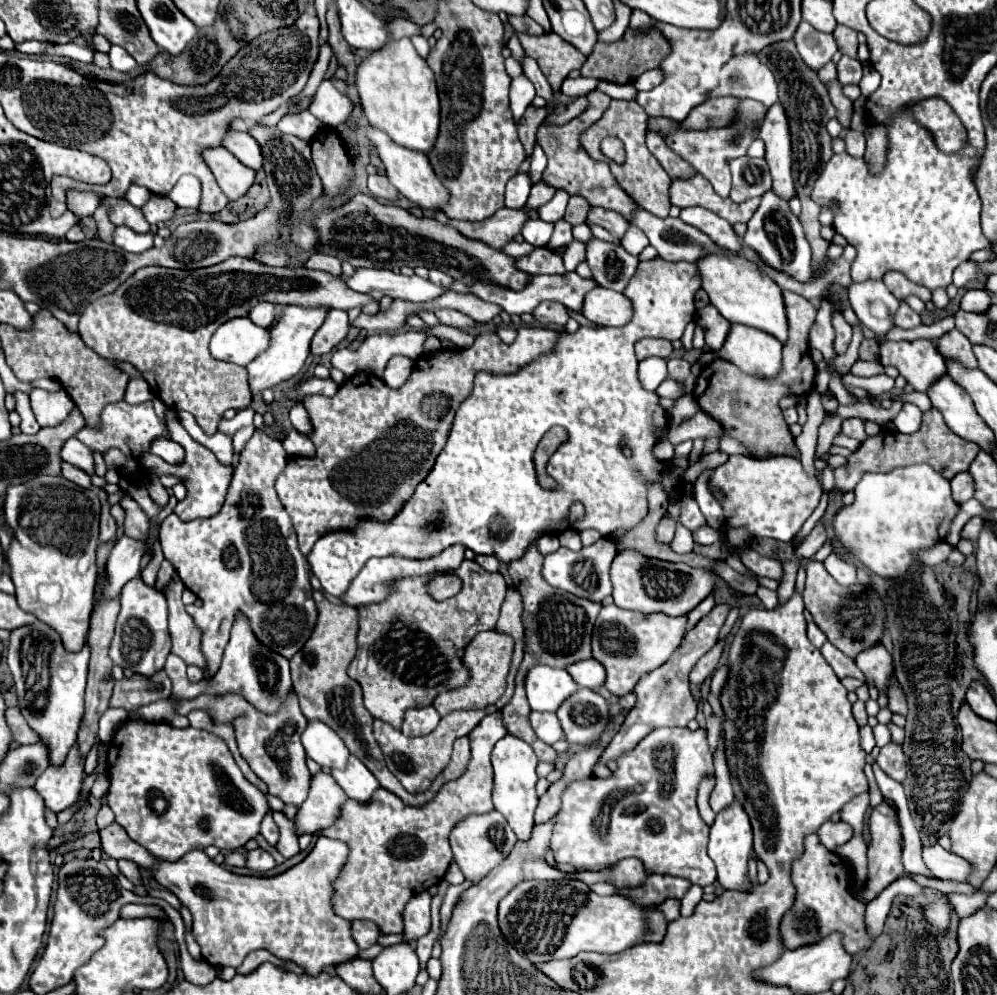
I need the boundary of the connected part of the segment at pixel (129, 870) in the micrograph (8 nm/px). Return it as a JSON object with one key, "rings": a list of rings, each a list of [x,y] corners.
{"rings":[[[118,860],[118,866],[120,866],[122,874],[124,874],[132,884],[136,884],[136,886],[142,884],[142,874],[140,874],[138,864],[134,864],[134,862],[130,862],[130,860]]]}

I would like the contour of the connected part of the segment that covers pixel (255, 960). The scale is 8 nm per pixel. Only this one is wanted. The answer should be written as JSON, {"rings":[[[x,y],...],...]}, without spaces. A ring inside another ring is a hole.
{"rings":[[[258,950],[258,952],[252,952],[252,954],[248,954],[246,956],[246,960],[242,962],[242,966],[238,968],[238,974],[250,974],[250,972],[254,972],[262,962],[266,962],[268,958],[274,958],[270,952],[266,952],[266,950]]]}

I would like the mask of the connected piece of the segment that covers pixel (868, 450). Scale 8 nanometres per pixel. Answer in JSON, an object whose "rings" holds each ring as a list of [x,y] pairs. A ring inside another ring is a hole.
{"rings":[[[932,408],[926,412],[926,416],[922,418],[920,430],[914,434],[884,432],[874,438],[866,438],[862,442],[862,446],[848,458],[848,470],[846,470],[846,466],[836,468],[836,488],[840,488],[840,492],[848,492],[848,490],[854,490],[854,486],[858,484],[858,480],[864,472],[890,472],[898,466],[912,466],[918,462],[930,464],[944,478],[952,480],[958,472],[968,470],[968,466],[974,460],[978,450],[980,448],[976,448],[976,444],[970,444],[968,440],[960,440],[960,436],[956,436],[944,424],[944,418],[940,416],[940,412],[936,412],[936,408]]]}

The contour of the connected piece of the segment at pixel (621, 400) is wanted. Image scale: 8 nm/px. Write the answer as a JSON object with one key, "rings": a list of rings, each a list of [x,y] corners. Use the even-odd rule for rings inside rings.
{"rings":[[[656,256],[656,258],[648,260],[648,262],[640,262],[636,274],[632,276],[632,280],[628,282],[628,286],[626,286],[626,290],[624,290],[624,294],[626,294],[626,296],[632,300],[632,304],[634,304],[634,316],[632,316],[632,320],[630,320],[626,326],[622,326],[622,328],[586,328],[586,326],[582,326],[582,328],[580,328],[578,332],[574,332],[574,334],[562,332],[562,334],[560,334],[560,340],[558,340],[558,344],[556,344],[556,348],[560,348],[560,350],[558,350],[556,354],[546,354],[546,356],[542,356],[542,360],[524,366],[524,368],[522,368],[520,372],[516,372],[516,374],[492,376],[492,374],[488,374],[488,372],[478,372],[478,374],[476,374],[476,380],[474,380],[474,390],[472,390],[472,394],[460,404],[460,408],[458,408],[458,412],[456,412],[456,418],[454,418],[454,424],[452,424],[452,430],[450,430],[450,438],[448,438],[448,442],[446,442],[446,448],[438,454],[434,468],[432,468],[432,470],[428,472],[428,476],[416,486],[412,498],[404,504],[404,508],[400,508],[398,514],[396,514],[394,518],[390,518],[388,522],[382,522],[382,520],[376,520],[376,518],[360,518],[354,528],[328,530],[328,532],[324,532],[322,538],[316,542],[316,546],[312,548],[312,552],[310,552],[310,556],[308,556],[308,564],[310,564],[312,572],[314,572],[314,576],[320,580],[324,592],[328,592],[328,594],[332,594],[332,596],[336,596],[336,598],[342,598],[342,596],[346,594],[350,582],[358,576],[358,572],[364,568],[364,564],[366,564],[370,558],[374,558],[374,556],[404,556],[404,558],[412,558],[412,560],[422,560],[422,558],[438,556],[442,550],[446,550],[446,548],[450,548],[450,546],[454,546],[454,544],[462,544],[462,546],[470,548],[470,550],[476,552],[476,554],[494,554],[500,562],[510,562],[510,560],[514,560],[514,558],[520,558],[520,556],[524,554],[524,548],[528,548],[528,544],[530,544],[532,540],[536,540],[536,536],[540,536],[548,526],[554,524],[556,528],[566,530],[568,524],[566,524],[564,520],[566,520],[566,516],[568,516],[570,504],[576,502],[576,500],[584,502],[584,506],[586,506],[586,518],[584,518],[582,522],[574,522],[574,524],[572,524],[574,530],[582,532],[582,530],[586,530],[586,528],[594,528],[594,530],[598,530],[600,534],[604,534],[604,538],[606,538],[608,534],[612,534],[614,530],[618,530],[618,528],[630,530],[630,528],[634,528],[634,526],[648,514],[646,482],[650,482],[650,480],[662,482],[662,486],[666,488],[668,496],[670,496],[670,498],[678,498],[680,492],[682,492],[682,484],[680,484],[680,488],[678,488],[678,482],[668,478],[666,466],[664,466],[660,460],[656,460],[656,458],[652,456],[652,446],[656,444],[654,430],[656,430],[656,428],[664,428],[664,426],[668,424],[668,418],[664,420],[664,408],[658,404],[658,396],[656,396],[654,392],[646,392],[646,390],[642,388],[642,384],[638,382],[638,374],[636,374],[636,356],[634,356],[634,342],[640,340],[640,338],[646,338],[646,336],[656,336],[656,338],[666,338],[666,340],[680,340],[680,336],[682,336],[686,324],[694,320],[694,314],[696,314],[694,294],[700,290],[700,284],[702,284],[702,280],[700,280],[700,272],[698,272],[696,264],[690,264],[690,262],[666,262],[666,260],[660,258],[660,256]],[[552,426],[562,426],[562,428],[566,428],[568,440],[558,446],[558,450],[550,456],[550,460],[548,460],[548,464],[546,464],[548,476],[556,482],[556,488],[546,490],[546,488],[540,486],[540,480],[538,480],[538,472],[536,472],[536,464],[534,464],[534,450],[536,450],[538,442],[542,440],[542,436],[544,436]],[[622,446],[632,448],[632,456],[630,456],[630,458],[626,458],[626,456],[622,454]]]}

